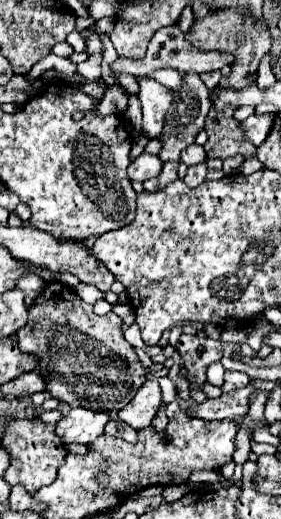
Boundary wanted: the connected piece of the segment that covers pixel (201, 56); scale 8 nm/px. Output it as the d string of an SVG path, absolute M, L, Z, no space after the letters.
M168 25L164 29L160 29L150 45L148 45L148 51L146 51L146 57L142 61L132 61L132 59L122 59L118 57L114 63L112 63L112 69L120 71L120 73L130 73L134 77L144 77L144 75L150 75L152 71L156 69L162 69L162 67L172 67L176 71L180 71L182 75L202 75L202 73L208 73L208 71L216 71L216 69L222 69L224 65L232 65L234 63L234 57L230 53L220 53L220 51L202 51L198 47L194 47L190 41L186 41L182 29L178 25Z

